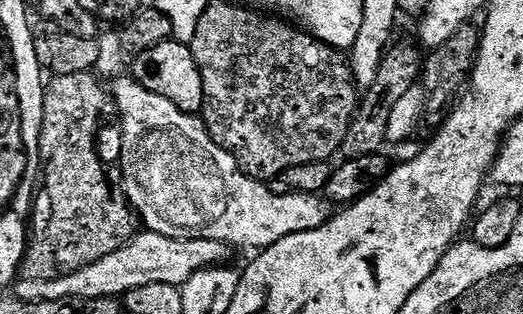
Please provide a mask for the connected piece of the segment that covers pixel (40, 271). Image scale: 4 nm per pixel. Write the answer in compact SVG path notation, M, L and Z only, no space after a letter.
M95 73L86 74L57 74L47 83L46 93L44 96L44 132L40 136L40 148L42 151L42 185L34 199L34 217L30 222L30 233L28 236L28 248L24 252L24 264L22 267L23 277L30 280L54 280L58 276L66 276L78 268L86 268L86 264L94 264L94 260L102 260L102 256L110 256L110 252L118 252L132 239L128 235L128 218L134 213L133 207L129 206L127 201L119 200L112 195L112 186L108 183L108 174L104 171L104 162L100 159L100 154L96 151L96 129L100 126L100 114L110 110L110 94L102 83L96 79Z

